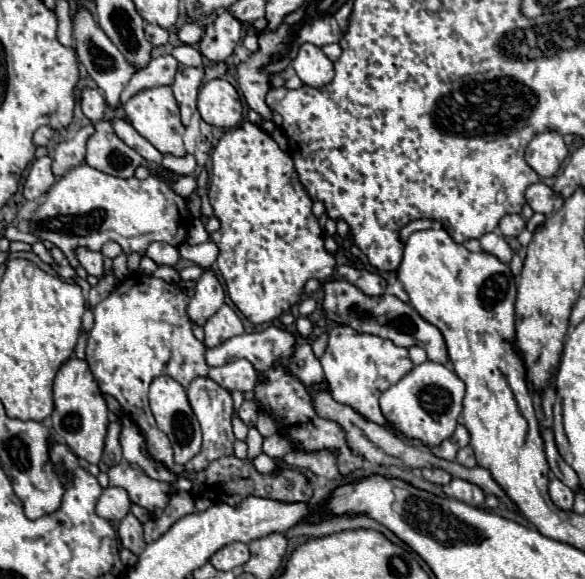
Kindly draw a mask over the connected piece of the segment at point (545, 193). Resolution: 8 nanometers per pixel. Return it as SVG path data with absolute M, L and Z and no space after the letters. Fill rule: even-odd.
M538 182L538 184L532 184L526 190L526 202L532 206L534 212L540 212L540 214L548 216L548 214L554 212L556 196L554 196L550 186L546 186L544 182Z

